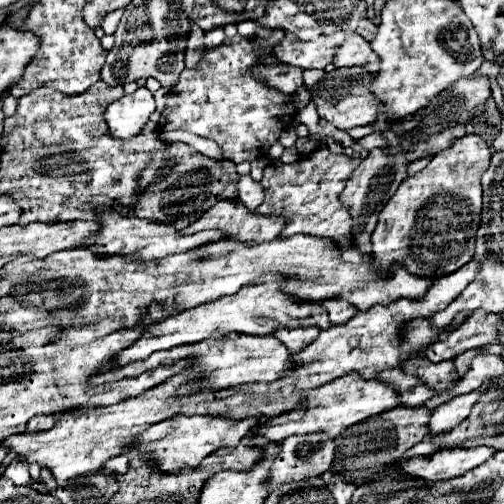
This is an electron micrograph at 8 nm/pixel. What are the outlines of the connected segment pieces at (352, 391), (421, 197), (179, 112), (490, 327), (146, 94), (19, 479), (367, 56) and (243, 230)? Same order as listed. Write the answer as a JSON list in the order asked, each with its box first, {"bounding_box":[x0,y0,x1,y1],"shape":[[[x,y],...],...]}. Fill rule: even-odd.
[{"bounding_box":[252,374,398,444],"shape":[[[346,374],[320,388],[306,390],[302,394],[302,402],[298,402],[298,406],[296,406],[296,408],[306,410],[302,420],[278,424],[278,426],[260,426],[260,428],[254,428],[252,434],[264,436],[268,442],[276,442],[276,444],[280,444],[282,440],[286,440],[292,434],[326,432],[326,434],[330,434],[330,438],[336,438],[342,430],[346,430],[366,418],[372,418],[374,414],[392,410],[394,406],[398,406],[398,396],[394,394],[392,386],[386,386],[384,382],[378,382],[378,380],[364,380],[358,374]]]},{"bounding_box":[372,134,490,278],"shape":[[[466,134],[450,150],[436,154],[422,172],[400,184],[372,234],[372,262],[382,278],[388,278],[394,266],[404,266],[418,278],[442,278],[474,258],[476,232],[482,222],[480,174],[490,166],[490,158],[488,144],[476,134]]]},{"bounding_box":[160,40,296,164],"shape":[[[242,40],[234,44],[222,44],[218,48],[206,50],[202,60],[198,62],[198,68],[184,70],[180,74],[180,82],[174,86],[174,98],[168,98],[166,108],[162,112],[160,128],[162,130],[188,130],[192,134],[210,138],[220,144],[224,158],[232,160],[234,164],[240,164],[244,160],[252,162],[256,158],[262,158],[268,154],[268,148],[278,140],[282,130],[294,120],[296,108],[294,108],[294,98],[286,94],[278,94],[276,90],[270,90],[268,86],[262,86],[252,78],[250,68],[260,64],[256,52],[254,52],[254,42]]]},{"bounding_box":[422,312,502,362],"shape":[[[474,312],[460,328],[456,328],[452,334],[448,334],[446,340],[432,344],[430,348],[424,350],[422,356],[428,356],[430,362],[442,362],[450,360],[464,350],[470,348],[480,348],[484,344],[494,344],[498,330],[496,324],[502,318],[496,314],[484,314],[484,312]]]},{"bounding_box":[104,88,156,140],"shape":[[[138,88],[134,94],[112,102],[104,114],[110,136],[118,140],[138,136],[154,110],[156,102],[148,88]]]},{"bounding_box":[4,460,32,486],"shape":[[[12,460],[12,464],[6,468],[4,476],[10,478],[16,486],[30,486],[32,484],[32,476],[30,476],[28,468],[22,466],[18,460]]]},{"bounding_box":[334,34,378,74],"shape":[[[348,34],[344,42],[336,48],[334,68],[342,66],[362,66],[368,74],[378,72],[378,56],[370,50],[370,44],[360,34]]]},{"bounding_box":[182,200,282,244],"shape":[[[220,200],[204,212],[198,222],[184,228],[182,234],[196,234],[200,230],[220,230],[224,238],[244,244],[262,244],[282,232],[282,218],[258,218],[258,214],[250,212],[242,202]]]}]

